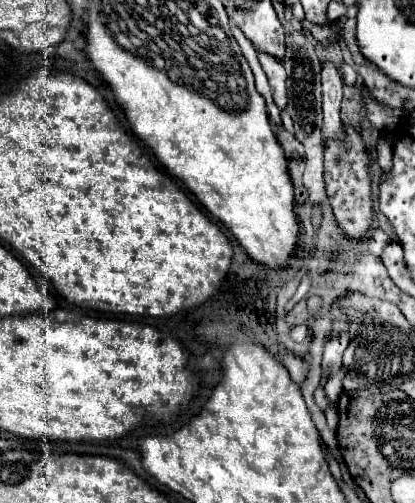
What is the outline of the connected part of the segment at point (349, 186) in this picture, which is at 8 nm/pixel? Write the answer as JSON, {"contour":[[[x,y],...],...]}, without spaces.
{"contour":[[[345,128],[347,140],[343,144],[345,152],[341,156],[341,142],[327,142],[325,146],[325,184],[327,194],[337,216],[339,226],[355,240],[363,240],[371,228],[373,202],[371,202],[371,178],[369,178],[369,158],[361,136],[353,128]]]}

